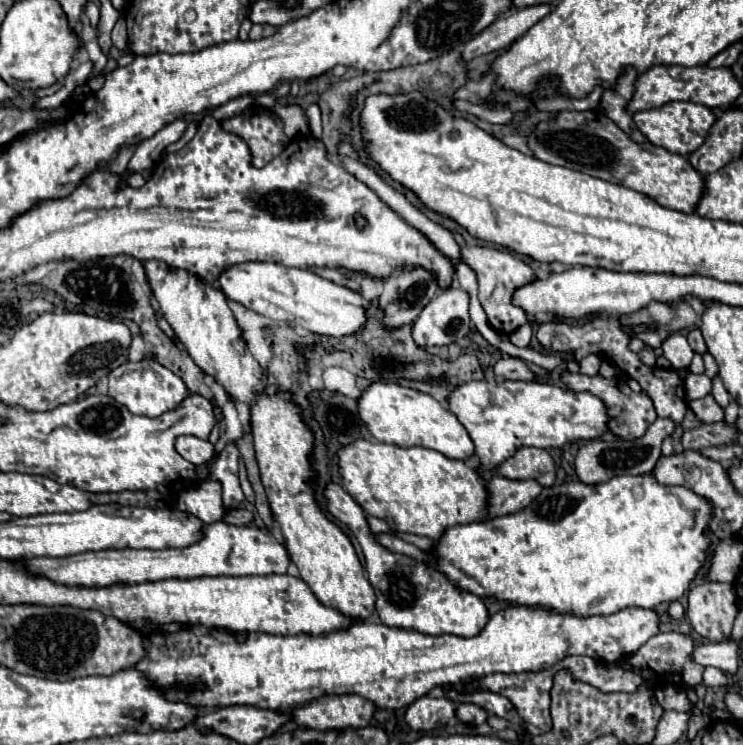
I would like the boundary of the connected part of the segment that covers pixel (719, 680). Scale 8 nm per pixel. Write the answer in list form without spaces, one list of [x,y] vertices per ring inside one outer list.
[[[705,668],[703,670],[703,684],[705,686],[725,686],[727,684],[727,676],[721,670],[715,668]]]

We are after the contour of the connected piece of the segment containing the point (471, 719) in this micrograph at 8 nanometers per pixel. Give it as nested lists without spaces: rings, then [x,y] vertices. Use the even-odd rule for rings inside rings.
[[[457,704],[455,716],[461,722],[473,724],[473,726],[479,726],[479,724],[483,724],[487,720],[487,712],[479,710],[479,706],[475,706],[475,704]]]

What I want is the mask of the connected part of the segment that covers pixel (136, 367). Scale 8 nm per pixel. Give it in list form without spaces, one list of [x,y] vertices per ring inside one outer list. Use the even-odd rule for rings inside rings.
[[[143,358],[139,362],[125,362],[119,368],[109,372],[109,396],[117,400],[119,404],[127,406],[129,412],[133,414],[143,414],[143,416],[159,416],[165,410],[173,410],[187,398],[187,386],[179,376],[175,376],[171,370],[161,366],[157,360]]]

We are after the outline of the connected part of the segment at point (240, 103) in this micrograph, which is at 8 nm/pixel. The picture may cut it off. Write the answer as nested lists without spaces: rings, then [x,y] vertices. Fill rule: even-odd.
[[[239,96],[239,98],[233,98],[233,100],[229,100],[227,104],[215,108],[215,110],[211,112],[211,116],[221,122],[221,120],[225,120],[225,118],[231,118],[231,116],[235,116],[235,114],[241,114],[241,112],[243,112],[247,106],[251,106],[251,104],[253,104],[253,98],[251,98],[251,96]]]

